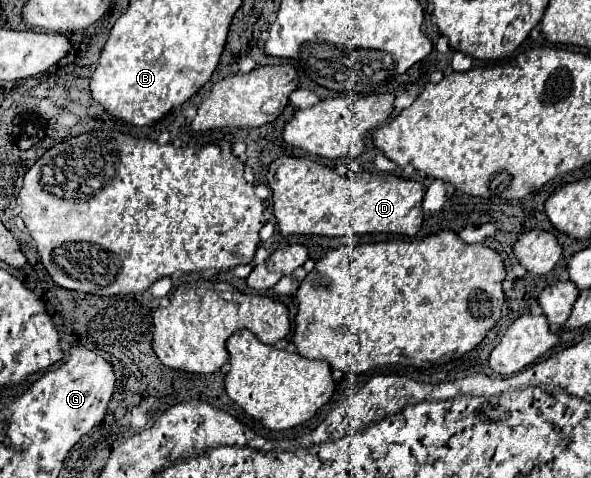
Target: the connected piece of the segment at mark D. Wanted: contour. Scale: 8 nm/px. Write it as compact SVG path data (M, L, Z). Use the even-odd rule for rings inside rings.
M281 156L271 162L267 184L273 190L273 214L281 234L319 234L351 237L351 234L405 234L415 236L423 222L423 184L387 172L357 172L339 176L335 170L305 158Z

